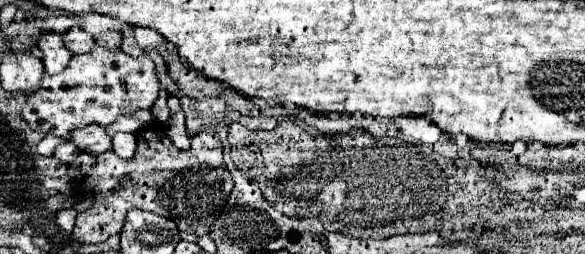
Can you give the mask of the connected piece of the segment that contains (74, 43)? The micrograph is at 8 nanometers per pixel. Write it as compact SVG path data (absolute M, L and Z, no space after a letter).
M72 28L70 32L66 32L64 42L66 42L66 48L72 50L74 54L86 54L94 50L94 38L82 28Z

